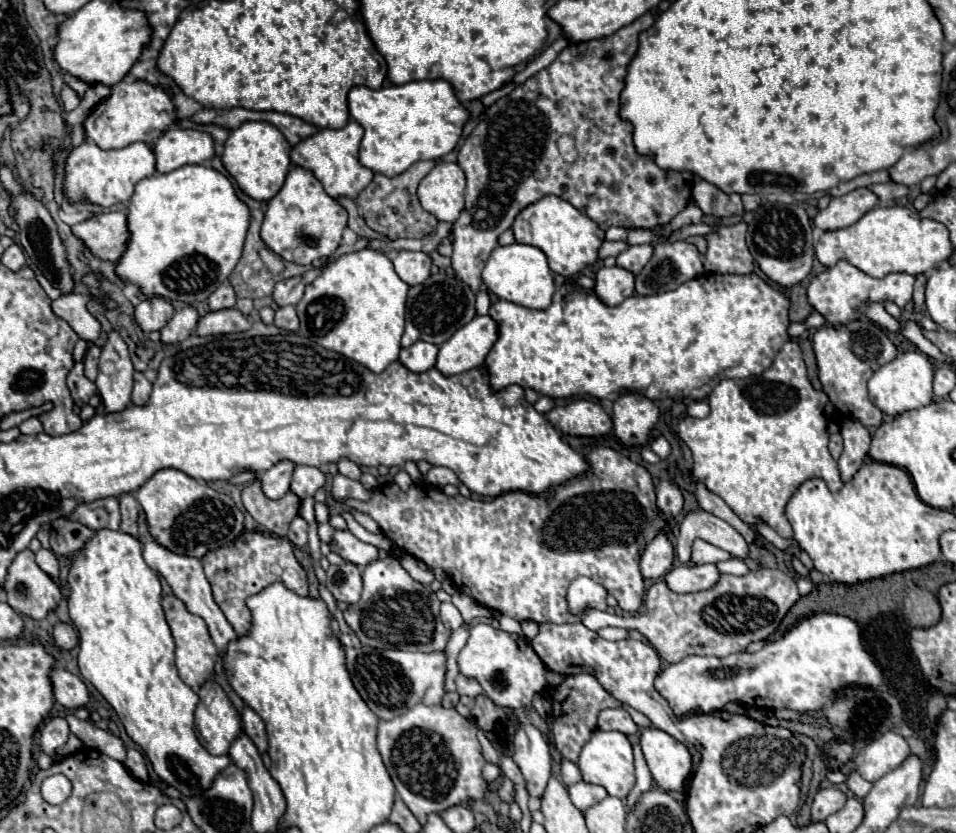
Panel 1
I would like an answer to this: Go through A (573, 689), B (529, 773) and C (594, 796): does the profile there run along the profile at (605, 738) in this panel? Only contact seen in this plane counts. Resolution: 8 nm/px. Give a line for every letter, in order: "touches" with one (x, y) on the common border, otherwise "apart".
A: touches (585, 744)
B: apart
C: touches (597, 785)

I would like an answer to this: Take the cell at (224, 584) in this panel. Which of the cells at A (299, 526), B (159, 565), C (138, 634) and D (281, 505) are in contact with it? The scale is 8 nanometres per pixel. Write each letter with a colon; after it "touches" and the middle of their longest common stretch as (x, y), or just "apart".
A: touches (289, 541)
B: touches (215, 600)
C: apart
D: touches (273, 534)

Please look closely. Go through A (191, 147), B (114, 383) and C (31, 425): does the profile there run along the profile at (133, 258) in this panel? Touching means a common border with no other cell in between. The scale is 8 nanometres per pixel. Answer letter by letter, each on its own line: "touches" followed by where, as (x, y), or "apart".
A: touches (181, 166)
B: apart
C: apart

